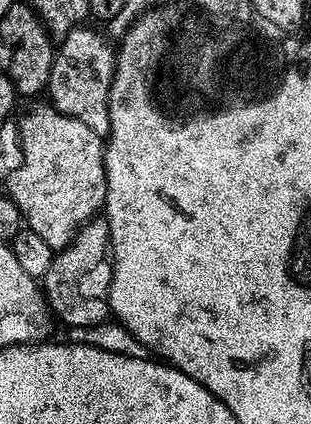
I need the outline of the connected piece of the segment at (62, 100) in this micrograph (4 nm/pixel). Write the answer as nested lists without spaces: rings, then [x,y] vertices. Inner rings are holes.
[[[85,24],[78,25],[77,29],[67,32],[60,39],[53,55],[53,67],[49,77],[47,95],[49,94],[48,101],[59,112],[71,116],[75,120],[83,120],[83,124],[87,124],[87,128],[105,136],[109,133],[109,89],[113,79],[115,50],[112,45],[109,47],[110,39],[104,33],[101,35],[99,31],[88,30],[87,27],[88,25]]]

